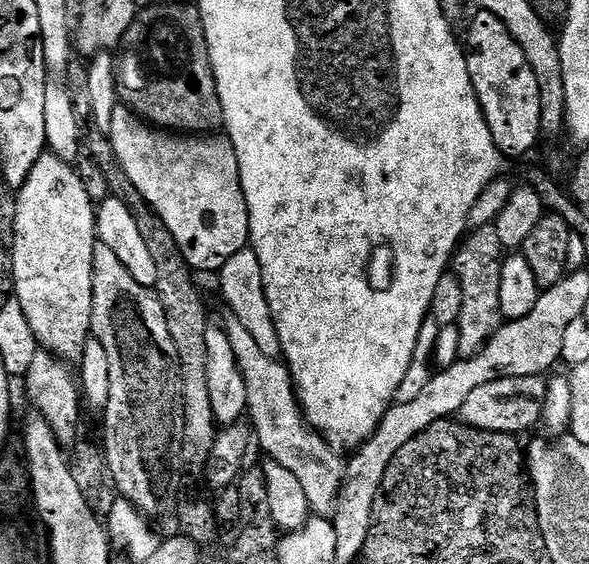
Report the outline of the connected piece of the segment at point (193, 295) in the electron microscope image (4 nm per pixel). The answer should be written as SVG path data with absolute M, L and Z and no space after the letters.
M87 138L84 143L85 150L100 167L101 173L104 173L110 195L124 201L124 205L128 205L128 213L132 213L132 218L136 220L142 240L146 244L152 261L155 262L157 285L154 292L164 311L164 319L176 348L180 369L181 397L184 405L184 436L181 442L181 455L183 464L187 468L193 467L194 470L201 472L212 455L218 432L218 424L215 421L215 414L212 413L212 401L209 400L208 390L207 329L210 323L206 320L202 299L194 285L193 272L184 261L172 233L168 232L164 221L160 221L158 214L147 205L140 189L136 189L136 185L128 181L128 173L124 173L124 169L116 161L116 153L112 149L109 138L98 138L102 139Z

